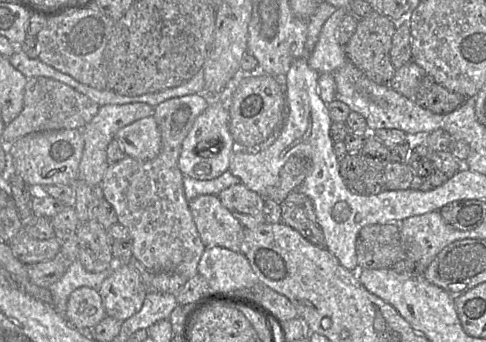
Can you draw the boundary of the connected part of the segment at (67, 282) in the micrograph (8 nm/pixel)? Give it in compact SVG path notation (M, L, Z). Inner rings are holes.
M79 260L68 263L64 275L48 287L52 295L52 306L58 313L64 315L68 298L74 290L88 287L98 292L102 282L112 273L112 270L113 268L108 268L92 273L87 271Z

